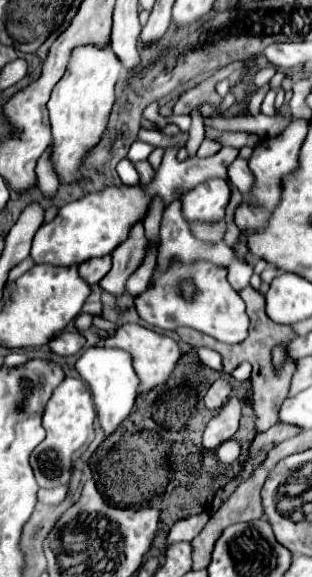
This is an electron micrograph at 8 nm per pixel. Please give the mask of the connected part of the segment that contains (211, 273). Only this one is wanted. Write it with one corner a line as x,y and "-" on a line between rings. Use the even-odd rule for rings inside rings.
173,258
165,272
155,266
153,278
149,280
147,288
149,290
145,290
141,298
135,298
135,310
151,326
163,330
173,330
175,326
189,326
217,338
219,342
229,344
237,344
247,338
249,318
246,306
239,293
227,282
227,266
213,266
205,260
181,264
177,258
-
187,280
193,280
195,286
195,296
191,300
181,294
181,284

